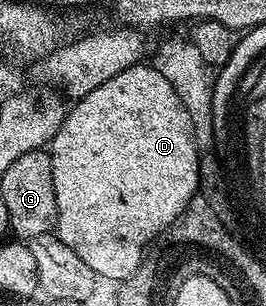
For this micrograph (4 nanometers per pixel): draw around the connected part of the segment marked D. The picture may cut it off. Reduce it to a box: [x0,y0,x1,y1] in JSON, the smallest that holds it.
[48,63,200,281]

